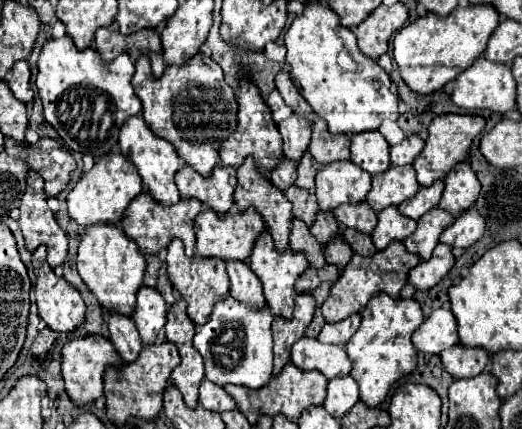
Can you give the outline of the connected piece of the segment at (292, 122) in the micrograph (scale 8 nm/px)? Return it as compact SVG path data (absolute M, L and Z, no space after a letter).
M293 113L291 117L287 117L285 121L279 123L279 133L283 135L283 153L289 159L299 161L303 151L307 151L307 147L309 147L311 121L307 117Z

